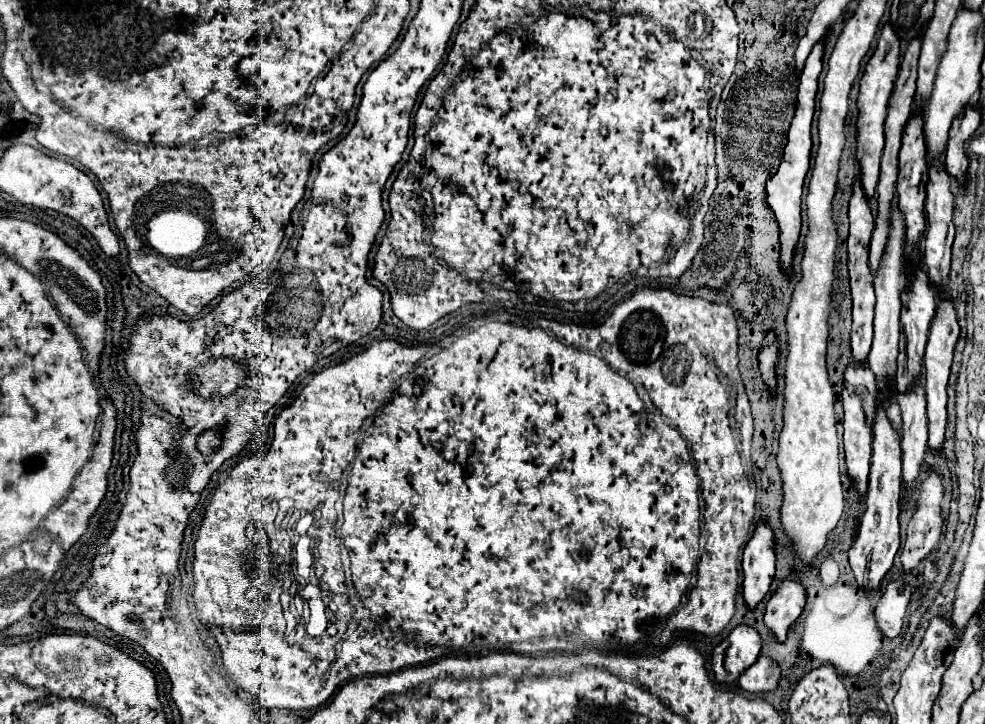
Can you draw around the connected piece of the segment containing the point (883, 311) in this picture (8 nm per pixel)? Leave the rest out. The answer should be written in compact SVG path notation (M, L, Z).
M896 197L892 203L892 231L888 239L888 247L884 251L880 269L874 277L874 289L876 289L876 319L874 319L874 343L872 351L868 355L868 367L876 375L876 385L882 393L882 407L888 419L892 419L892 425L900 433L902 425L902 415L900 415L900 405L896 403L896 387L894 387L894 377L896 377L896 355L898 355L898 337L900 337L900 309L902 309L902 287L906 287L906 279L902 273L902 259L904 259L904 221L900 215L900 209L896 207Z

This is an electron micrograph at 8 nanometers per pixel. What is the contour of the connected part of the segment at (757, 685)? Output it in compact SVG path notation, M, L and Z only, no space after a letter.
M760 655L758 661L740 675L738 685L742 691L748 693L774 691L780 685L780 667L768 655Z

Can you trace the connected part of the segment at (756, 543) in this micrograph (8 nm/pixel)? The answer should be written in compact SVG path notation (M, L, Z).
M760 523L754 537L748 541L742 559L742 597L748 611L754 611L770 591L770 583L774 579L774 561L774 535L766 523Z

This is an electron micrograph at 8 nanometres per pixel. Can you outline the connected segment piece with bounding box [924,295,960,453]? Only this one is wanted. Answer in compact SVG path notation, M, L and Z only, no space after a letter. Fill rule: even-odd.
M942 297L938 307L936 307L936 317L932 321L932 329L928 335L928 345L926 345L926 355L924 355L924 381L926 381L926 401L928 401L928 433L930 433L930 441L928 447L936 453L942 451L944 447L944 429L946 429L946 387L948 387L948 377L950 377L950 365L952 365L952 357L954 357L954 347L960 339L960 325L956 321L956 311L950 303L950 297Z

